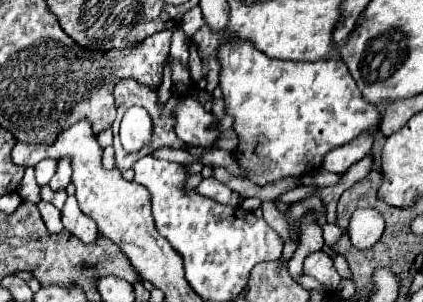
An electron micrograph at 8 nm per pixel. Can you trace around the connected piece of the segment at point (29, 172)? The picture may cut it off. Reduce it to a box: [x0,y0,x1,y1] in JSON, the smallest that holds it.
[17,168,41,204]

